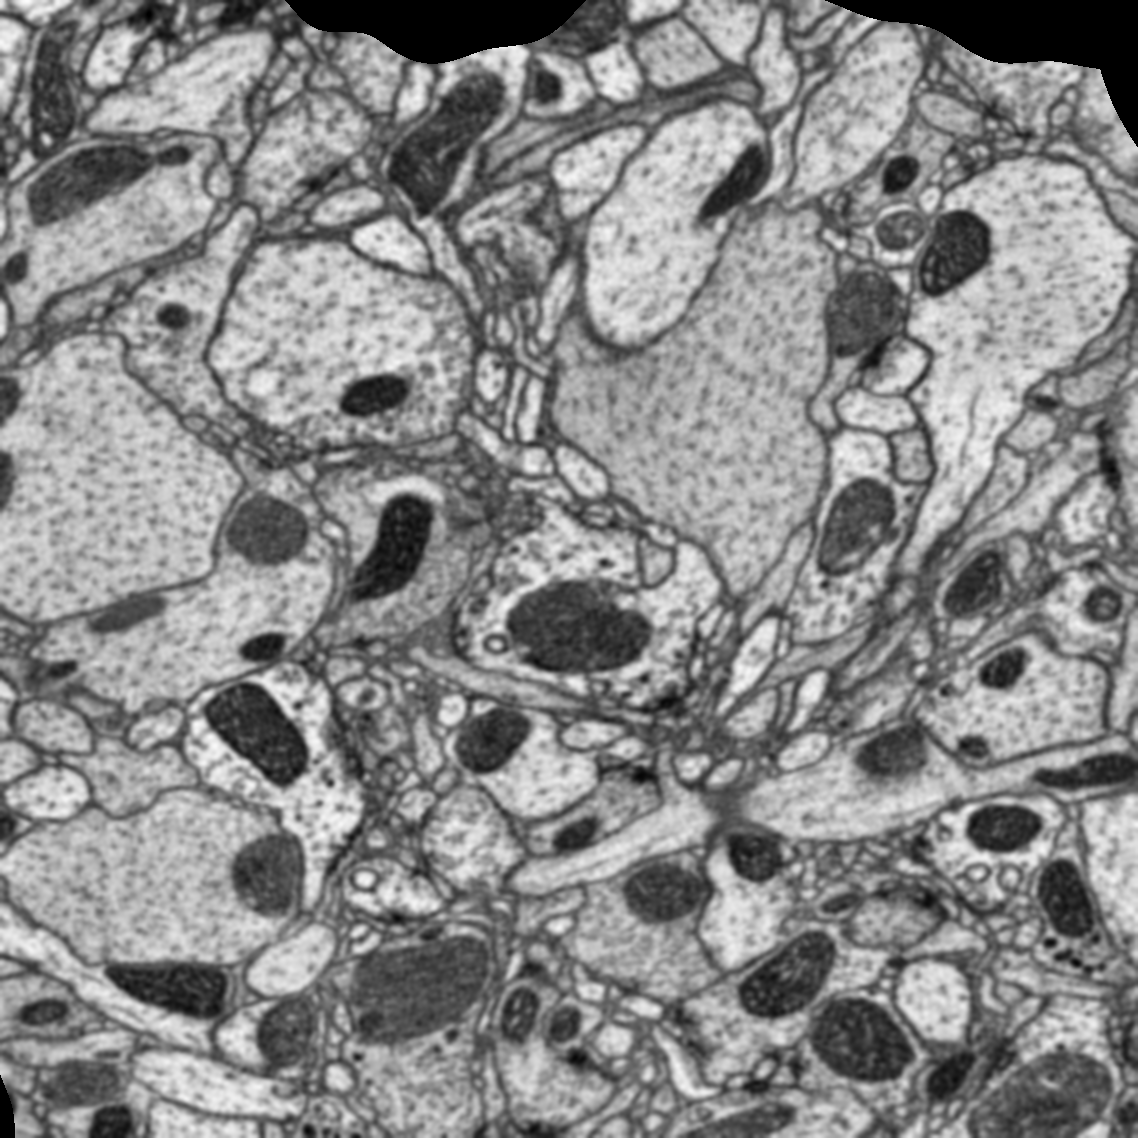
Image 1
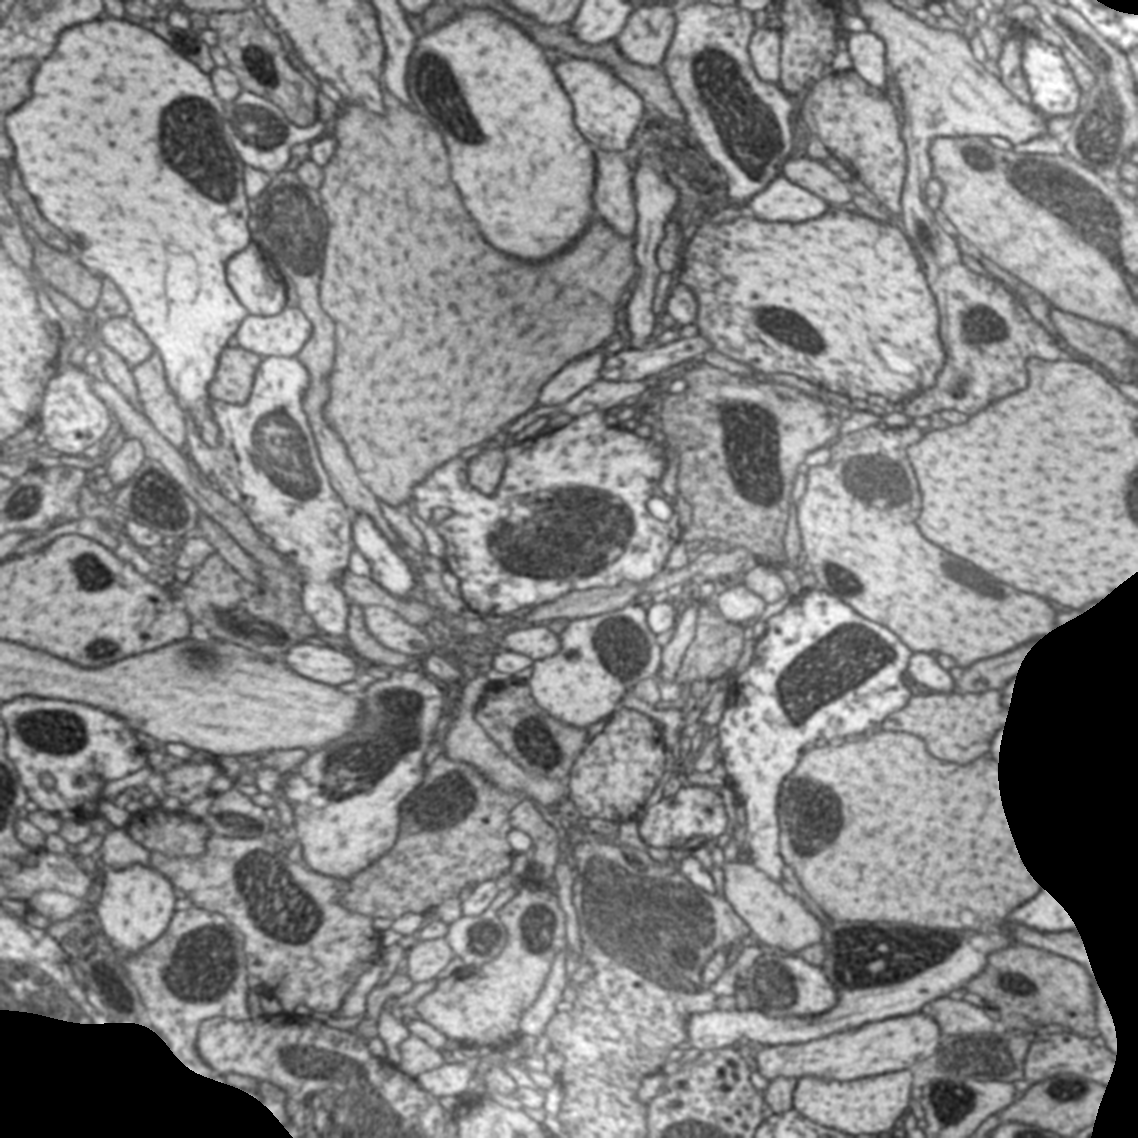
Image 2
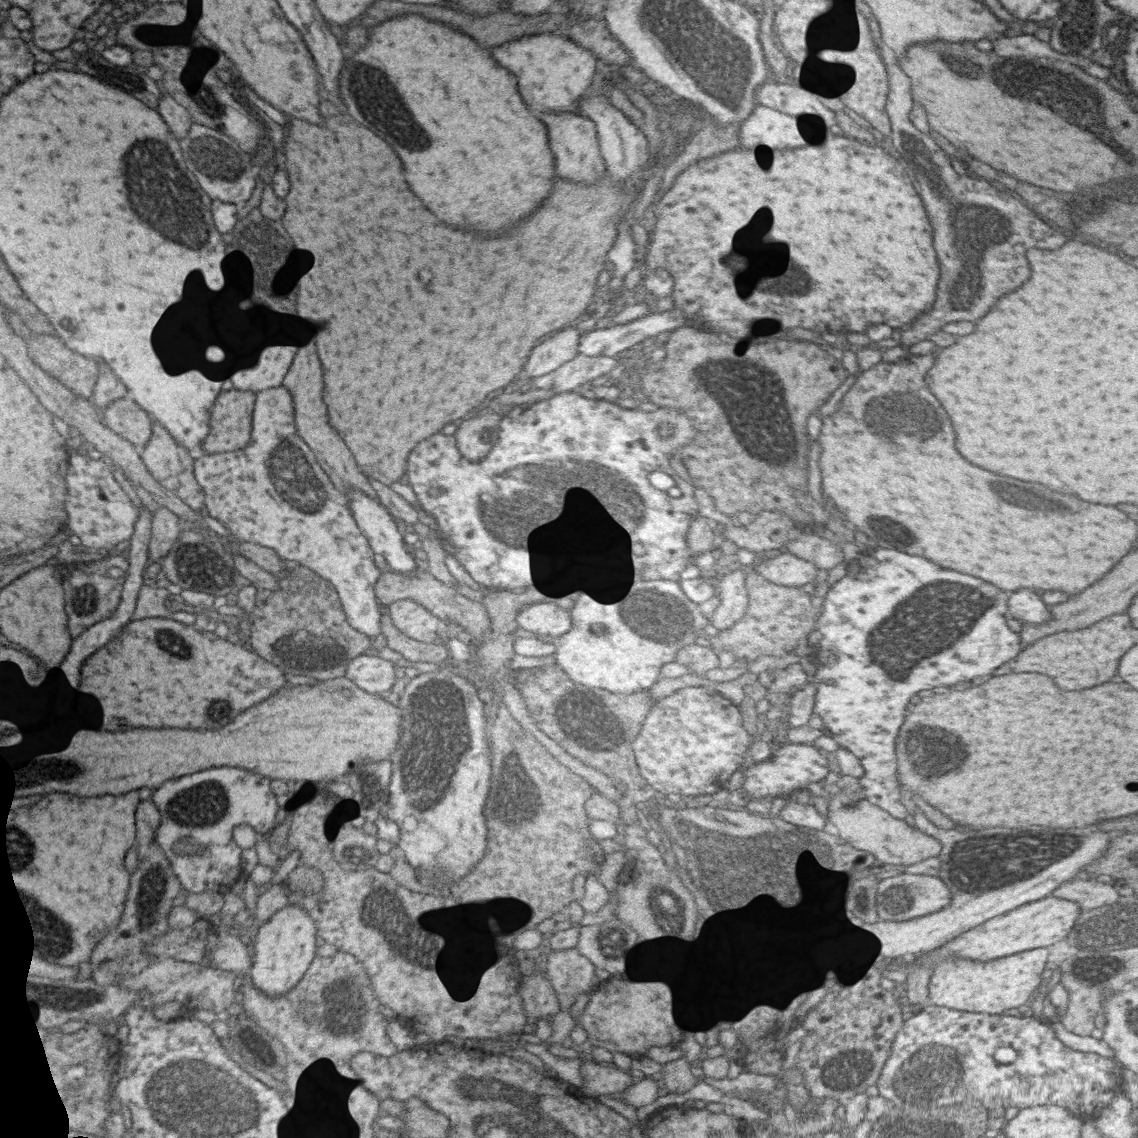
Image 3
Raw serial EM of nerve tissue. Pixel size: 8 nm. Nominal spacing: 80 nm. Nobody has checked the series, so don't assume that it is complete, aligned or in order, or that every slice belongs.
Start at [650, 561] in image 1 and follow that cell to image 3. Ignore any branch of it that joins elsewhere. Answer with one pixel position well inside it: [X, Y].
[475, 438]

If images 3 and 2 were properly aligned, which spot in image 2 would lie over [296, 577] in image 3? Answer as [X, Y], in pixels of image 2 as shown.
[256, 549]

